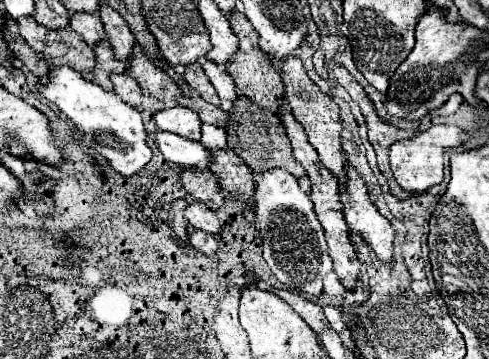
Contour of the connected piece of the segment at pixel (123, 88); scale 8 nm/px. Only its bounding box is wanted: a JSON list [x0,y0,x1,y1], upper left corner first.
[110,73,142,107]

